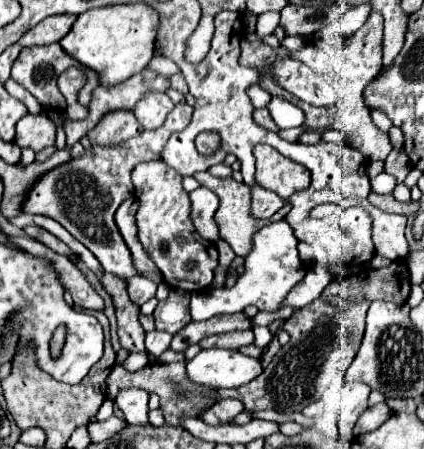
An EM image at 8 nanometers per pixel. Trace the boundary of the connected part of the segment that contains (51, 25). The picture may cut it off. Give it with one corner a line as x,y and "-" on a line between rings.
49,16
47,20
39,22
37,26
33,26
27,34
21,36
19,46
21,48
31,48
31,46
45,46
45,44
53,44
59,42
73,26
77,16

